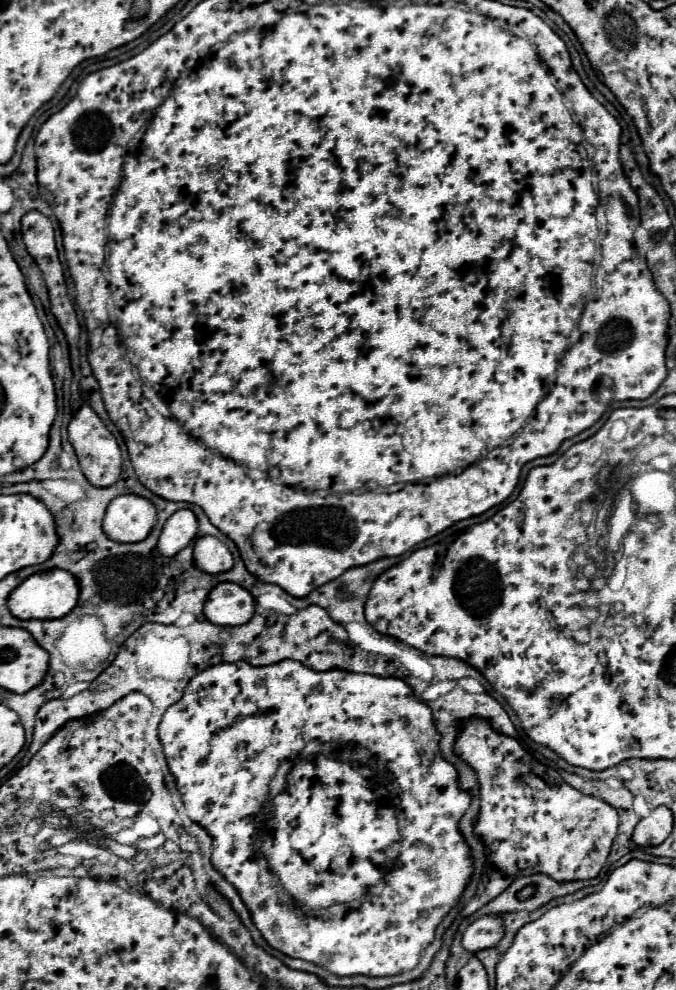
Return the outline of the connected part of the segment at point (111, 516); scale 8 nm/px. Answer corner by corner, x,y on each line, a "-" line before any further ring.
118,495
104,517
104,533
120,543
144,541
156,525
156,507
140,495

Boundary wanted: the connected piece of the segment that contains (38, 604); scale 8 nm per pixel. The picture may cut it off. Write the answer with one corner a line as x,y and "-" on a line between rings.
50,569
50,571
34,573
26,581
22,581
10,593
8,607
10,607
10,613
18,619
60,619
76,607
78,595
80,595
80,583
70,571

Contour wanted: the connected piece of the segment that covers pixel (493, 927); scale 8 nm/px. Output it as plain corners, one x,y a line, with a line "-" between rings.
484,915
466,929
462,945
466,951
476,953
482,949
496,947
502,937
504,937
502,917
500,915

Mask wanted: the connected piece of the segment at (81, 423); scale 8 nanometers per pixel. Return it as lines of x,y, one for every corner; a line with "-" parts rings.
82,405
78,409
78,413
72,417
72,421
68,423
68,435
70,435
70,443
72,443
72,447
74,447
76,455
78,455
78,461
80,461
80,467
82,467
86,479
94,487
114,485
118,481
120,469
122,469
120,447
116,443
116,437
106,429
106,425
92,411
90,405

